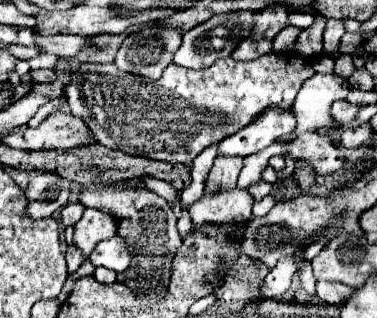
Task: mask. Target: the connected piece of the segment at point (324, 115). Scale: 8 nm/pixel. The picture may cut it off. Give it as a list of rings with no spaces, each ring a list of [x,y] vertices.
[[[336,73],[330,75],[312,75],[298,91],[294,101],[297,126],[292,133],[294,138],[302,133],[314,132],[317,129],[326,129],[328,132],[336,132],[334,119],[330,115],[330,105],[336,99],[348,97],[350,83]]]

